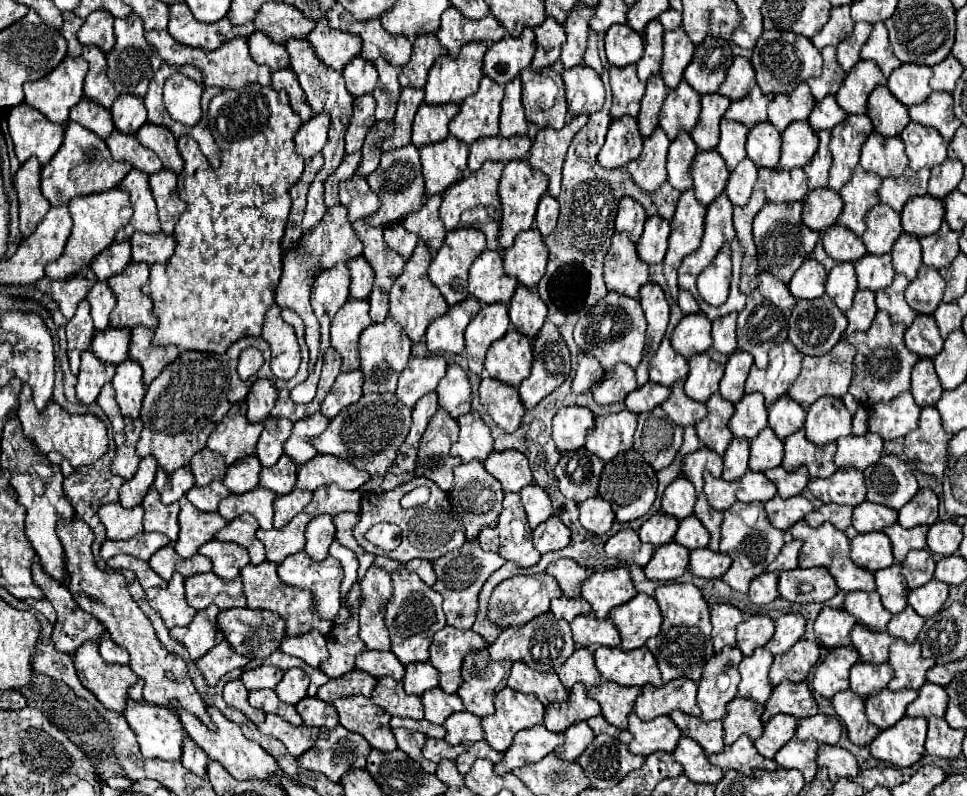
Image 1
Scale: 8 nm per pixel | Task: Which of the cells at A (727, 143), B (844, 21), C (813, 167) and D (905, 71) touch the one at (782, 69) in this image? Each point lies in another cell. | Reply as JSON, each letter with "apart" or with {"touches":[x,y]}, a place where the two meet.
{"A":"apart","B":{"touches":[815,45]},"C":"apart","D":"apart"}

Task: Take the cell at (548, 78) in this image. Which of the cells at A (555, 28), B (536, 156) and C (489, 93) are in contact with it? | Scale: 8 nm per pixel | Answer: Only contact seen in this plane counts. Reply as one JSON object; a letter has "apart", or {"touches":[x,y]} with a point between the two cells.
{"A":{"touches":[543,68]},"B":{"touches":[553,127]},"C":"apart"}

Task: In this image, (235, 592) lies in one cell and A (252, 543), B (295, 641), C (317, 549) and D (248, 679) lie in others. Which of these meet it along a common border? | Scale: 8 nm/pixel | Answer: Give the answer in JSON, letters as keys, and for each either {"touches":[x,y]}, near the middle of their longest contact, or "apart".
{"A":"apart","B":"apart","C":"apart","D":"apart"}

